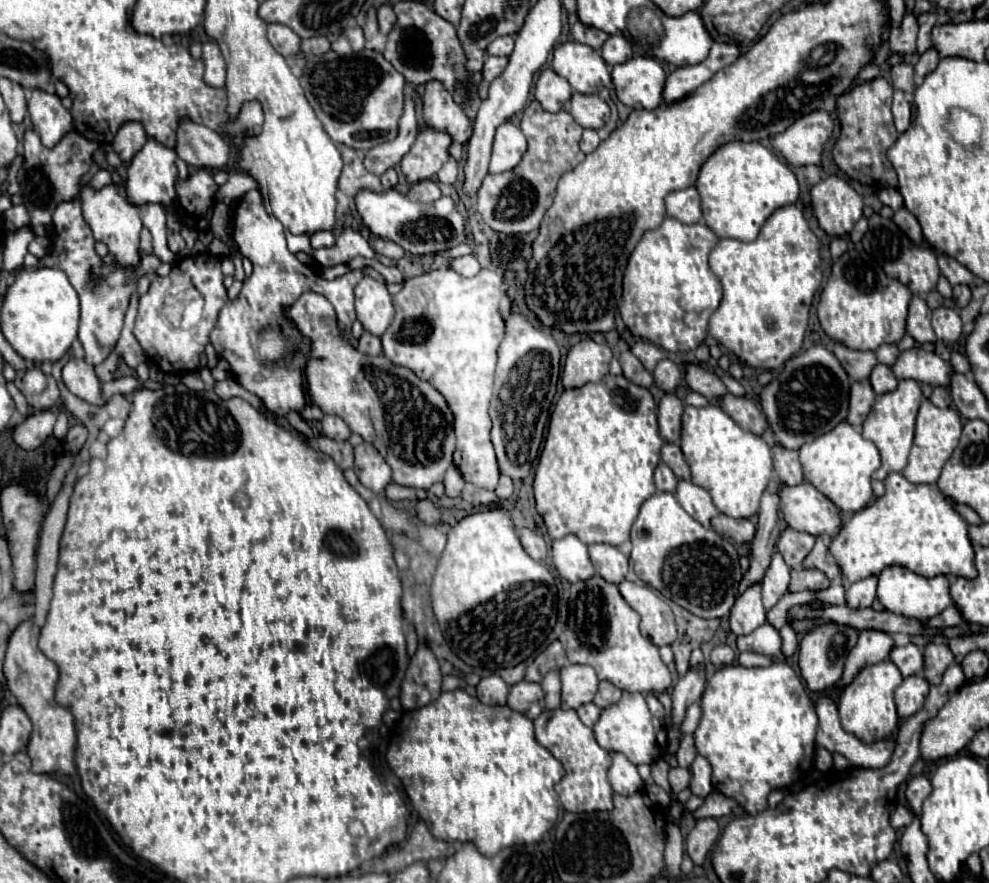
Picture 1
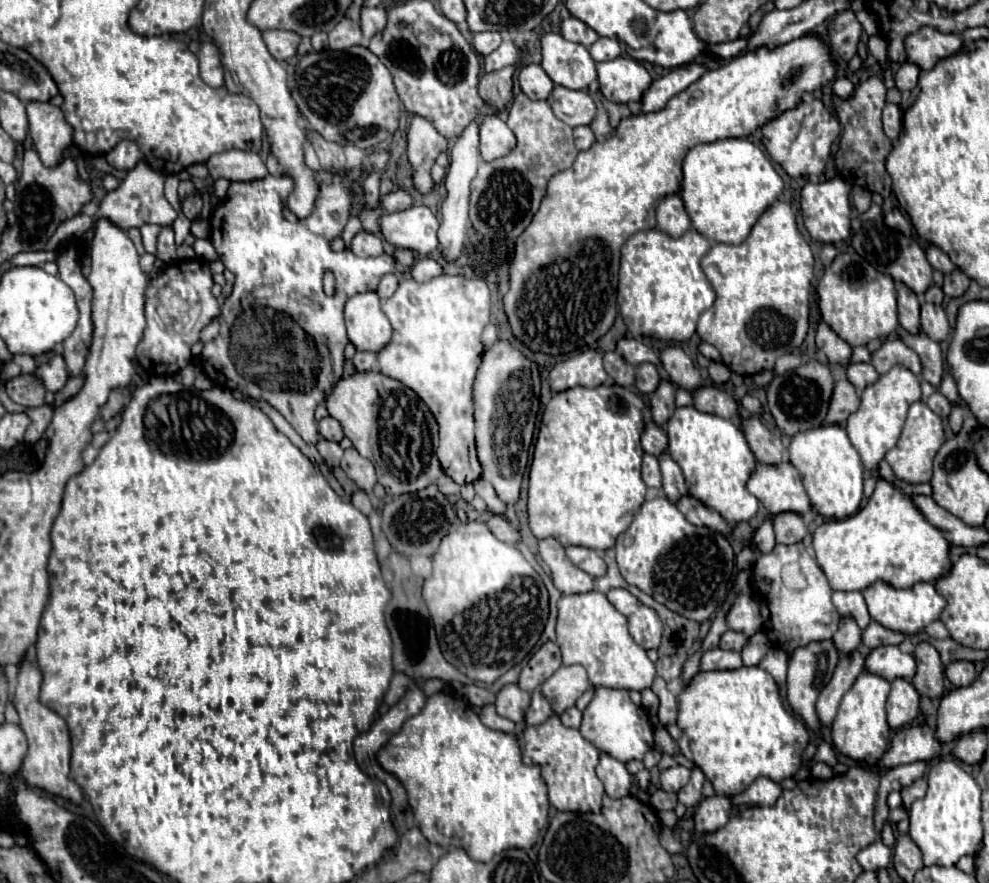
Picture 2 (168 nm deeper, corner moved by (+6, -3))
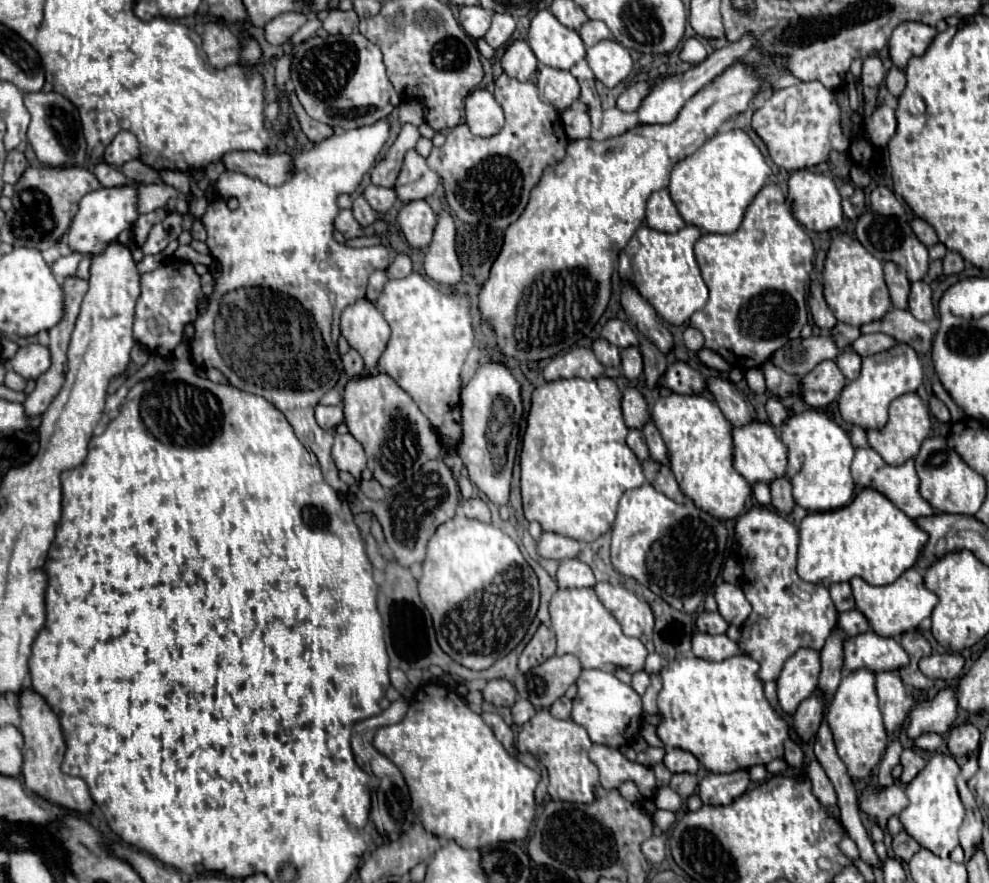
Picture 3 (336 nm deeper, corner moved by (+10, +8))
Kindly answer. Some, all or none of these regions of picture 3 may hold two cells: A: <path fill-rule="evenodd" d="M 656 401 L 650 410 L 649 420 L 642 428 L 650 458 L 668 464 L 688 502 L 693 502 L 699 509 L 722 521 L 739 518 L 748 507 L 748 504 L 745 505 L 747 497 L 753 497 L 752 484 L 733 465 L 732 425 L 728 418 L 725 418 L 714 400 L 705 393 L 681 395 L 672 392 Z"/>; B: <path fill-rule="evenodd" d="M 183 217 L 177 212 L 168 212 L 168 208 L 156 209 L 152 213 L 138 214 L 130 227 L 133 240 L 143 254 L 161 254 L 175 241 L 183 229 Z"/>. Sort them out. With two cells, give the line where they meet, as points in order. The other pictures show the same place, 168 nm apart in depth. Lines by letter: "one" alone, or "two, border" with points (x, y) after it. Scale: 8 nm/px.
A: two, border (650, 418), (664, 442), (668, 463)
B: two, border (168, 212), (164, 219), (158, 221), (150, 229), (140, 247)

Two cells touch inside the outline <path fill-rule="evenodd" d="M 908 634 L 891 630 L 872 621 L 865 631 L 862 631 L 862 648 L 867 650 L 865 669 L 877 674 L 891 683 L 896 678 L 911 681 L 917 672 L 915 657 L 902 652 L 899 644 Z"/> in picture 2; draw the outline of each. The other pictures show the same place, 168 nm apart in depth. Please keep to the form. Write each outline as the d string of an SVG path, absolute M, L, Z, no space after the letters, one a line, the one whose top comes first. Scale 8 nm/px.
M872 621L865 628L865 631L862 631L862 648L863 650L870 651L881 646L899 645L907 636L908 634L904 632L885 628L885 626L881 626L878 622Z
M888 645L867 651L865 669L877 674L891 683L896 678L905 678L911 681L917 672L915 657L902 652L899 645Z

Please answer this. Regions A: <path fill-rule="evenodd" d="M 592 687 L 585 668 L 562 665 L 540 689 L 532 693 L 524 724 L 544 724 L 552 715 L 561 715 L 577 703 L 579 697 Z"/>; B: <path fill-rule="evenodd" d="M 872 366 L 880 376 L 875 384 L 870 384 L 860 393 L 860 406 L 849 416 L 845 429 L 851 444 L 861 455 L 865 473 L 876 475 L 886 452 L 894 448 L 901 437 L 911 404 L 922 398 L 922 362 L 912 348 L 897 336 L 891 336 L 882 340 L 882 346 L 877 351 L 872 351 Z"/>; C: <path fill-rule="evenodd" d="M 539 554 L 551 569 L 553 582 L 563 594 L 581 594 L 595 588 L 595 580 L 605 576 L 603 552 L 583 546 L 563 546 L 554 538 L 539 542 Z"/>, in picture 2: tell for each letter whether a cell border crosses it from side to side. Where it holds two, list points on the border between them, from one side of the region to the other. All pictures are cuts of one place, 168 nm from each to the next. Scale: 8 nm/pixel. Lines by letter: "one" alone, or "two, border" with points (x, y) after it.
A: two, border (540, 688), (548, 701), (554, 714)
B: two, border (880, 375), (893, 365), (898, 364), (906, 367), (920, 378)
C: two, border (565, 546), (565, 554), (594, 580)

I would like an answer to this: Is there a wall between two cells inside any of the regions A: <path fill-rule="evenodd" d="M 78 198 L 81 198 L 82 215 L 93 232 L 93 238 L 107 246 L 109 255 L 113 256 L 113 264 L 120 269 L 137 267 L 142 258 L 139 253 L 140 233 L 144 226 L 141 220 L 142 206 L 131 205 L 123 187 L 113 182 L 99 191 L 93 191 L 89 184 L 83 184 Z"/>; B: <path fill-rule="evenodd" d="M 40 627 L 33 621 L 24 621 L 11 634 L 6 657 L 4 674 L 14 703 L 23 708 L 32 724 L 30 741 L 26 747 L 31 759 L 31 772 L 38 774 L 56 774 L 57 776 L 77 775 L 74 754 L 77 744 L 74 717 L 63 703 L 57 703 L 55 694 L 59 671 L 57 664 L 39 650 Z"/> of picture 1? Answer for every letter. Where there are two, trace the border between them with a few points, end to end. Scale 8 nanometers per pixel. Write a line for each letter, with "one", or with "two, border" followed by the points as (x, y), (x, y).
A: one
B: one

